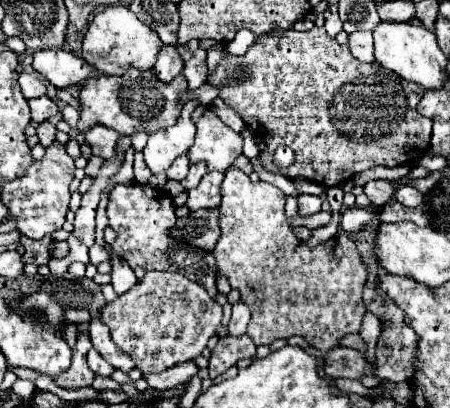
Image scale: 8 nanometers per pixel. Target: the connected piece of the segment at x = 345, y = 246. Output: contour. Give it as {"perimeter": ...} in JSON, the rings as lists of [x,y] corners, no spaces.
{"perimeter":[[[228,167],[220,203],[222,235],[212,251],[216,267],[240,291],[242,301],[254,309],[248,337],[256,345],[302,335],[312,347],[328,353],[340,347],[342,337],[360,333],[366,313],[362,303],[366,265],[354,241],[344,233],[308,249],[286,223],[284,203],[286,195],[278,187],[262,181],[252,185],[244,171]]]}

